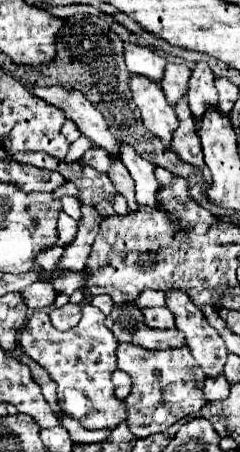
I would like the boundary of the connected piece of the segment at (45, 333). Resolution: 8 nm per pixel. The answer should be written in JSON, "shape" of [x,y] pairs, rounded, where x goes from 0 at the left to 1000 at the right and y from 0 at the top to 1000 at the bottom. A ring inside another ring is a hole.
{"shape":[[[342,675],[342,706],[292,732],[242,732],[208,715],[192,688],[142,688],[133,706],[83,737],[92,777],[158,799],[242,852],[242,896],[300,927],[367,949],[483,949],[525,931],[525,892],[483,883],[467,856],[467,825],[483,816],[475,741],[433,719],[433,692],[383,675]]]}

